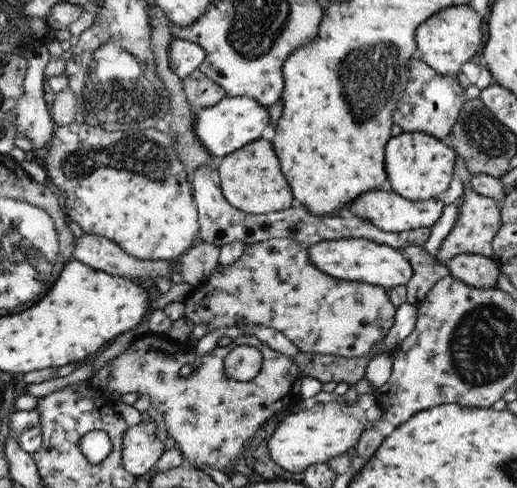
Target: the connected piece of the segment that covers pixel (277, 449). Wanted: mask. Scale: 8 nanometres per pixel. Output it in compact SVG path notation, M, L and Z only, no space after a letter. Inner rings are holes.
M371 394L358 395L350 405L342 402L311 403L303 412L288 411L277 423L267 443L269 458L287 472L302 472L309 465L326 463L333 457L347 455L360 441L362 434L372 426L376 427L381 409Z

